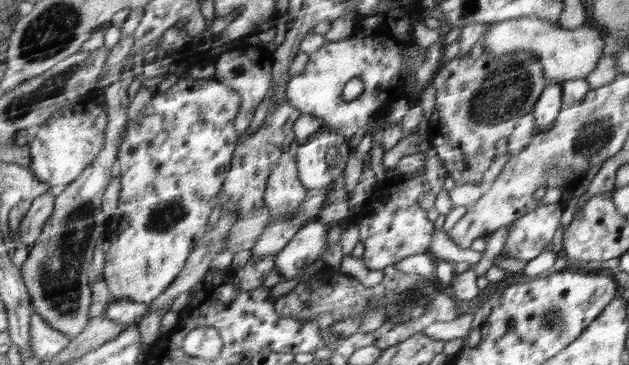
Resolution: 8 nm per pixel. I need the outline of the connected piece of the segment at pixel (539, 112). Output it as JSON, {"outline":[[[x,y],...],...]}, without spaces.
{"outline":[[[563,83],[549,85],[532,111],[534,113],[534,135],[546,133],[546,131],[551,130],[552,126],[555,126],[559,112],[564,109],[562,104]]]}

